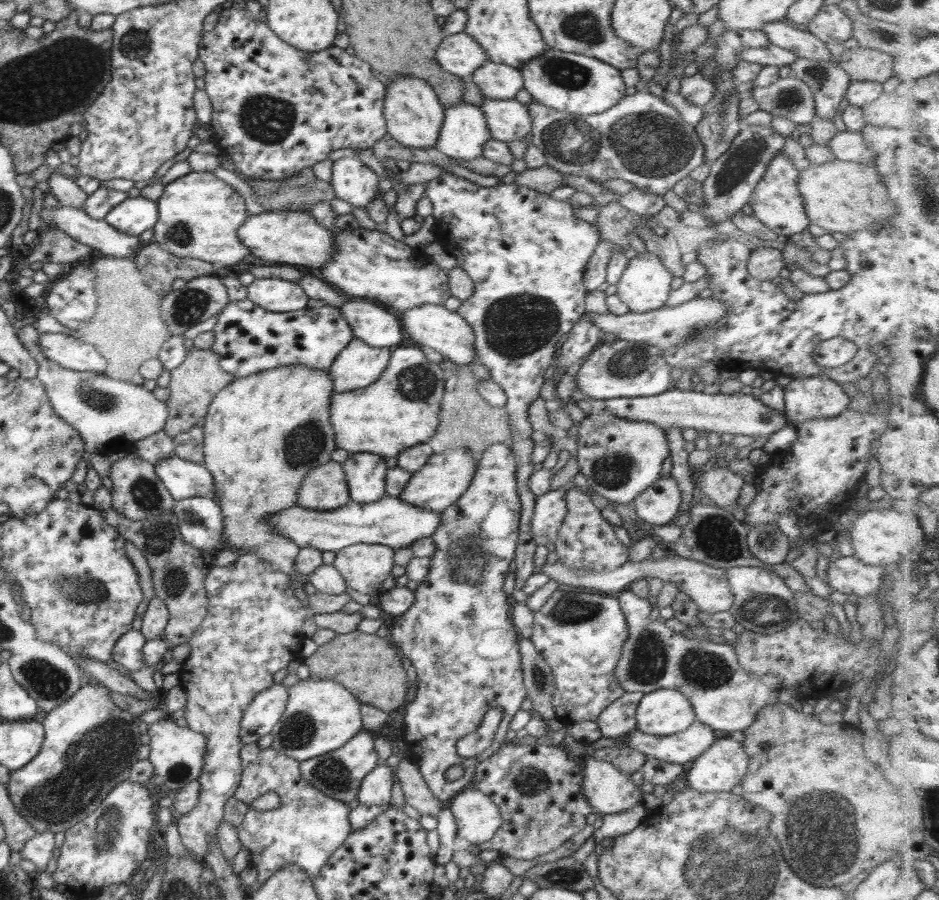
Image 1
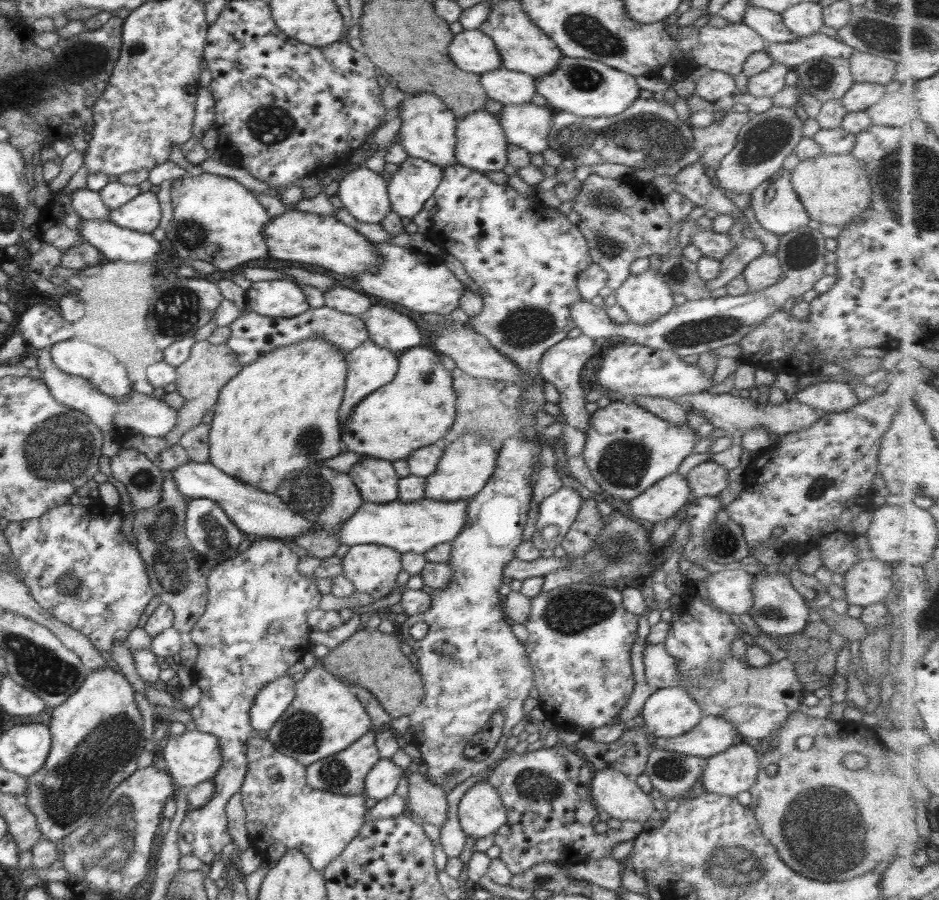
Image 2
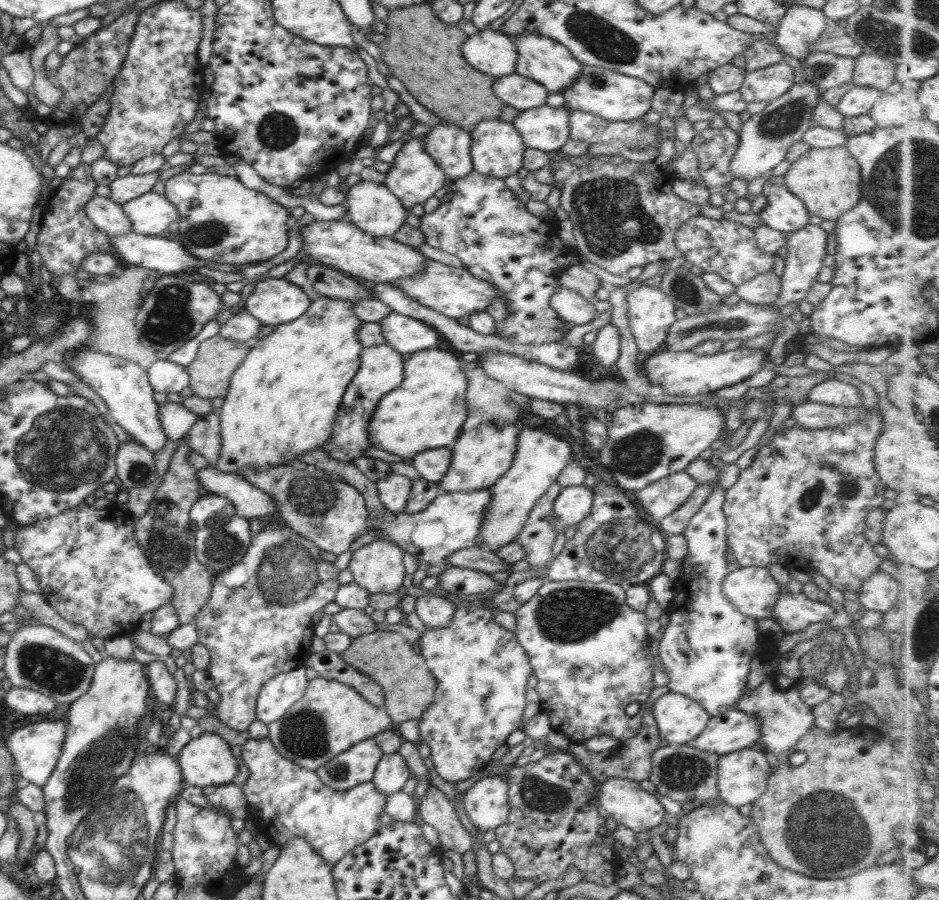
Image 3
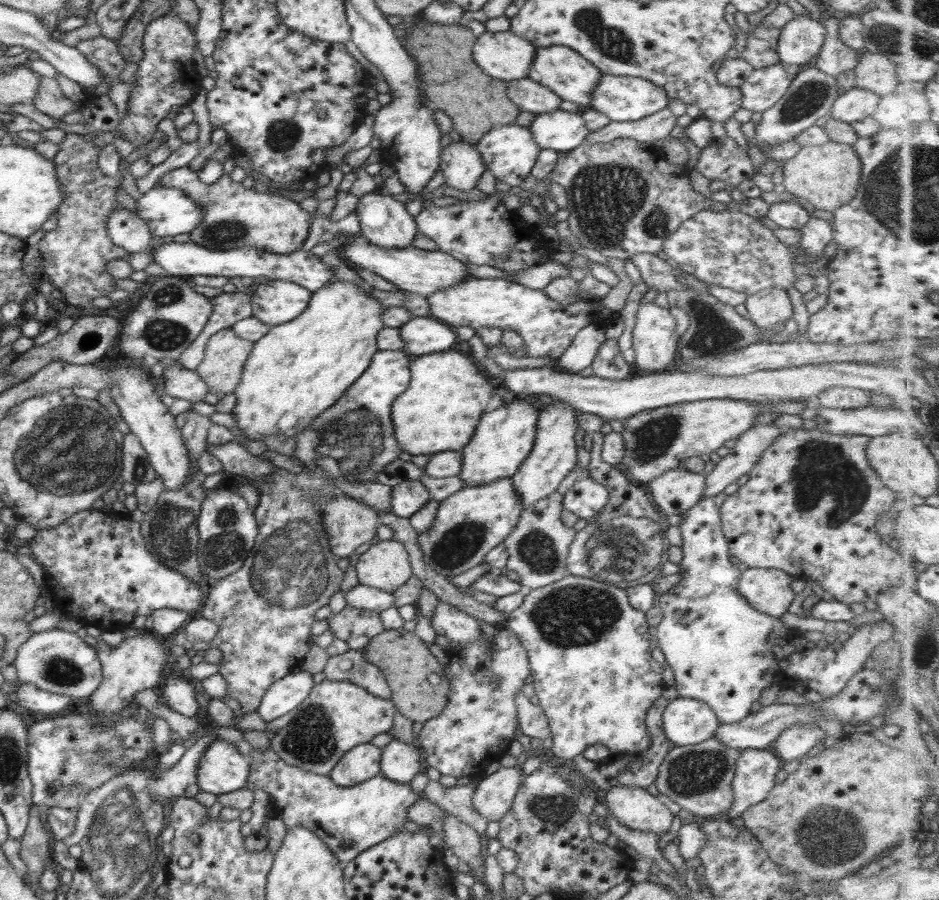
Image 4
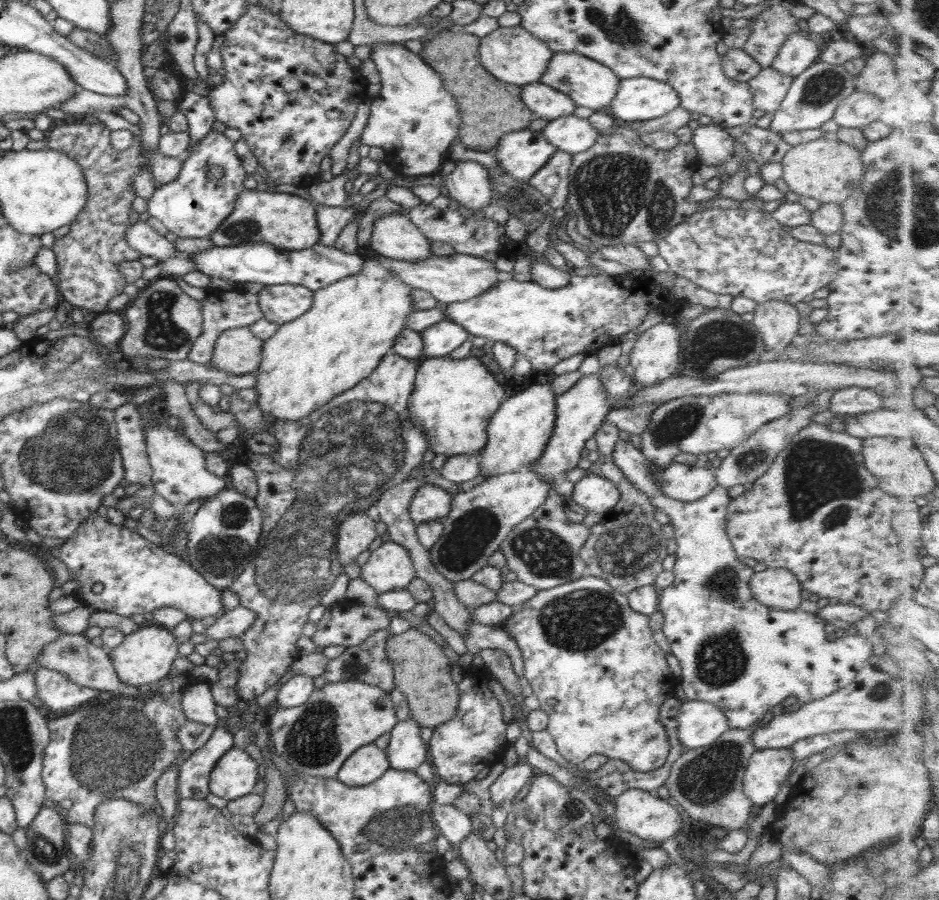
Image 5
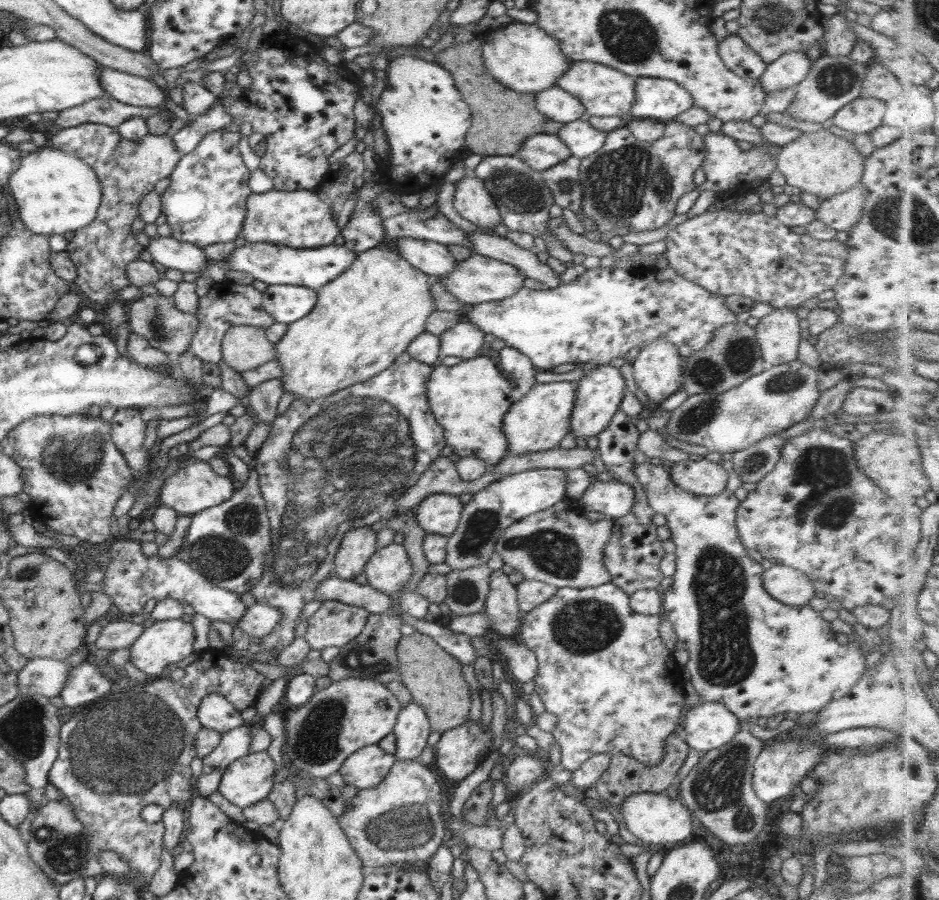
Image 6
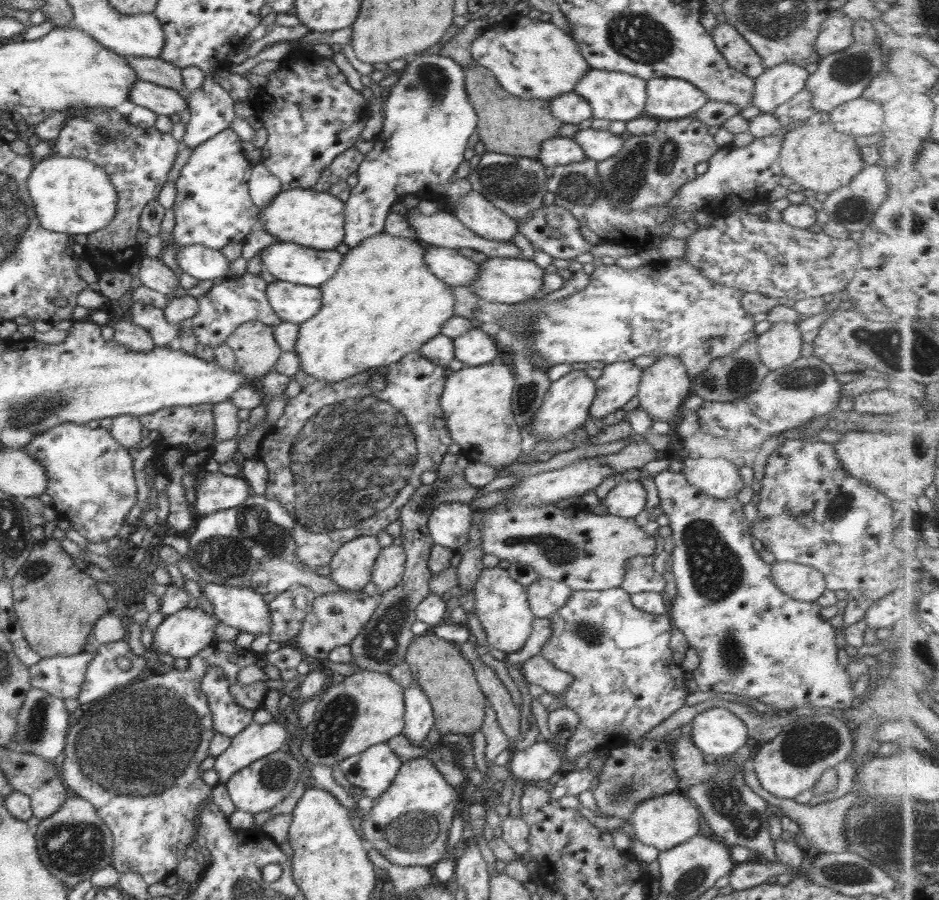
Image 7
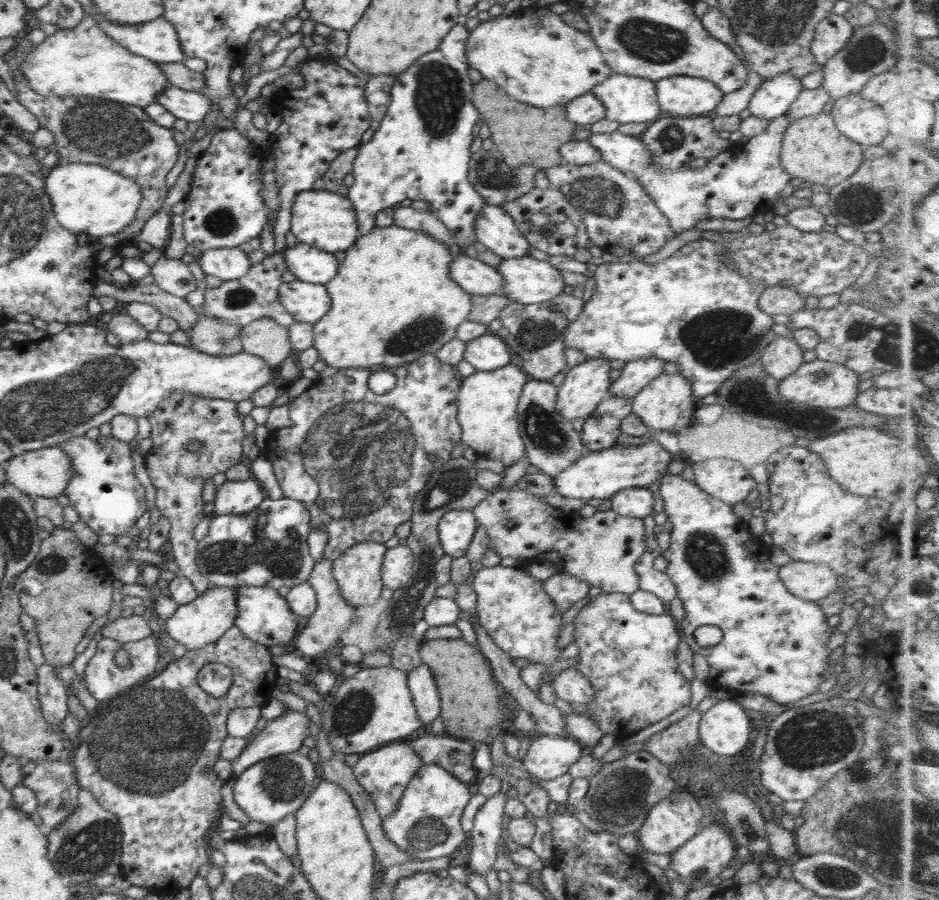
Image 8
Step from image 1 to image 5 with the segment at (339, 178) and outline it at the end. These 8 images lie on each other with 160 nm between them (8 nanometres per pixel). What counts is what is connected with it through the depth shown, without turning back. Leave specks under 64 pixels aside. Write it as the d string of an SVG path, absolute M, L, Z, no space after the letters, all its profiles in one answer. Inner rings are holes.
M399 212L381 215L374 221L370 248L383 257L411 263L434 255L428 238Z

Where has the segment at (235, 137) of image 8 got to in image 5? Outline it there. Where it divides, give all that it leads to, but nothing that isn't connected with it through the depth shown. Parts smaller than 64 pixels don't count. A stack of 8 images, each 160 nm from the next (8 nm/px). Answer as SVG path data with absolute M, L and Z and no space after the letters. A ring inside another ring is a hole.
M211 131L208 133L198 144L188 149L188 155L182 159L179 177L172 182L162 184L148 199L147 212L154 218L158 218L168 232L176 234L178 238L209 238L219 228L221 222L229 217L239 194L246 189L244 179L250 176L244 171L242 161L234 151L234 143L224 135L224 132ZM214 165L218 165L224 170L224 175L220 179L206 177L208 167Z

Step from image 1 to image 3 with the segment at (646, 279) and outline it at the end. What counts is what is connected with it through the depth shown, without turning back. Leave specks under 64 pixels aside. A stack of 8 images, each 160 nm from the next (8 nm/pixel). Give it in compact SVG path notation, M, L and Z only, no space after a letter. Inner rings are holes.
M642 285L626 295L628 321L638 350L650 356L666 350L670 326L676 322L676 307L662 289Z

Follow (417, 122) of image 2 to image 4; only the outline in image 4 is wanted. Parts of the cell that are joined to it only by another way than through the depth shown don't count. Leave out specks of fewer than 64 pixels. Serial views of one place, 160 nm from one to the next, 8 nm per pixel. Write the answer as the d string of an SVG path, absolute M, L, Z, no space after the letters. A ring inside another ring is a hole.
M452 141L440 153L439 170L445 184L458 190L472 190L486 170L475 145Z

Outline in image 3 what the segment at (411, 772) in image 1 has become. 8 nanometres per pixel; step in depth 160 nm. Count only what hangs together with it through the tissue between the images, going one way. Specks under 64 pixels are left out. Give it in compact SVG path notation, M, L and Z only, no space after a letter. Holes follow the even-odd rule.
M432 785L418 807L420 823L433 826L438 831L440 849L463 855L473 849L472 837L460 823L455 806L446 795Z

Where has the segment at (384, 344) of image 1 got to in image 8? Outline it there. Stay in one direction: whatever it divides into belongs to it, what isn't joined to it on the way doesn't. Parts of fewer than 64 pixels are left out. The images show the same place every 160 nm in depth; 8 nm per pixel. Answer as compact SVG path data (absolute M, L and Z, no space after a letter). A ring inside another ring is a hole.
M489 332L466 343L464 360L476 371L492 372L510 364L511 355L503 339Z

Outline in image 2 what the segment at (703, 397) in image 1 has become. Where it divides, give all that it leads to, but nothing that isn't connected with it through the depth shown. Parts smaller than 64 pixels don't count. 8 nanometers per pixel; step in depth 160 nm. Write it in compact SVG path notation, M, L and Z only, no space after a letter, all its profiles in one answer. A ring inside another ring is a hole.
M737 393L728 394L692 394L692 396L682 396L682 398L673 398L684 411L700 411L716 428L722 428L727 435L733 435L737 430L749 431L755 426L761 425L768 432L774 432L780 436L786 433L796 432L807 429L817 420L820 420L826 413L797 401L785 401L776 406L759 406L755 400L742 398Z

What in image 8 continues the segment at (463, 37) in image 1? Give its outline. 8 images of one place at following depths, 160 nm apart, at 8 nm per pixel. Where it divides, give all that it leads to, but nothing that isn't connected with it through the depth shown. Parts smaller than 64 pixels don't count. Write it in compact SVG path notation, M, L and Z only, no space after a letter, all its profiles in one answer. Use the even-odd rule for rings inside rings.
M536 5L520 9L513 15L500 15L492 21L481 21L469 32L465 51L470 68L483 74L484 79L495 82L518 102L540 106L540 109L554 105L564 106L581 94L590 93L592 87L605 81L613 73L589 32L584 33L569 26L569 22L562 20L560 15L553 13L549 8L543 9Z

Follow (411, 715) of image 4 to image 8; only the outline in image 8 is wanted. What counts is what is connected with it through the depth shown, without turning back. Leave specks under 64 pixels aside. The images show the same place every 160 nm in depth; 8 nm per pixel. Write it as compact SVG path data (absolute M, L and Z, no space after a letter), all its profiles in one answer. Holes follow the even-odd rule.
M462 637L420 640L418 655L434 675L442 700L442 712L439 715L445 734L478 745L486 742L488 736L494 740L494 736L507 729L507 712L502 709L500 701L502 691L493 677L491 664L475 644L466 643Z

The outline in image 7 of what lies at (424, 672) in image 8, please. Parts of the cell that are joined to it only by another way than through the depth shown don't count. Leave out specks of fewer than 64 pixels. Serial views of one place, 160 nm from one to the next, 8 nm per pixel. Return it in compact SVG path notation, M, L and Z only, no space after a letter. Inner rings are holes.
M412 684L403 692L405 713L404 728L401 735L416 746L426 744L428 732L434 726L434 715L431 702L424 691Z

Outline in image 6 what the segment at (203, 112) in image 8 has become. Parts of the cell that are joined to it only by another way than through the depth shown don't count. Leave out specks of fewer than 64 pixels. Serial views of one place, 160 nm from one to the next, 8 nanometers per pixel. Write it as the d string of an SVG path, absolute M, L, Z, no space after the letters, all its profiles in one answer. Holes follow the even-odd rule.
M103 66L99 81L107 94L117 101L135 107L165 107L162 89L149 79Z

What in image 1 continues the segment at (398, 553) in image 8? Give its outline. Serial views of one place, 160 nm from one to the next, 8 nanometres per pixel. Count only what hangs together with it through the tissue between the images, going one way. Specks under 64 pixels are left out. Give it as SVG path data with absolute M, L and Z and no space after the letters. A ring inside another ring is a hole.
M360 543L335 553L333 565L344 578L346 586L368 594L375 600L383 591L382 582L391 574L393 548Z

